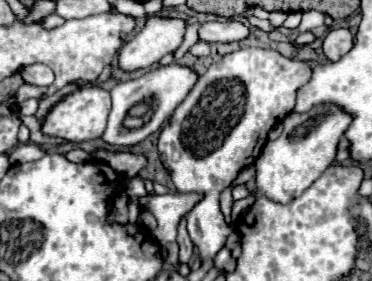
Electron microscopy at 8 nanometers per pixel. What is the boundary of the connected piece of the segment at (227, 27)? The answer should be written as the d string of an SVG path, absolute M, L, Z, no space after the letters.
M218 20L218 22L206 22L198 30L198 40L208 44L218 42L238 42L246 38L250 32L248 26L244 26L240 20Z

